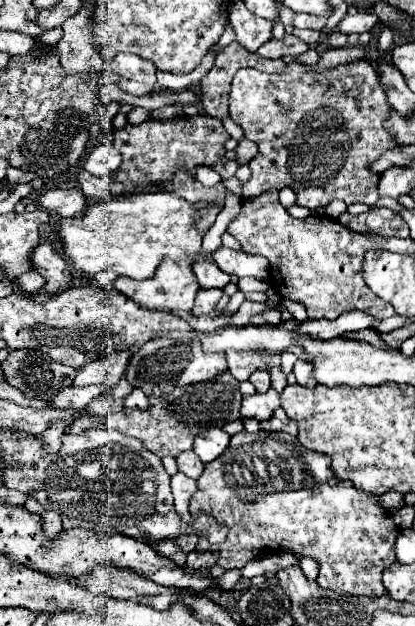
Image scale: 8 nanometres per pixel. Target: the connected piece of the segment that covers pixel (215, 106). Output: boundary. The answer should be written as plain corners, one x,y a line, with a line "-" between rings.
240,43
226,45
212,67
200,81
200,105
206,115
216,119
228,117
228,95
232,77
242,67
256,67
264,73
278,73
286,71
286,63
282,59
262,59
258,53
246,51

